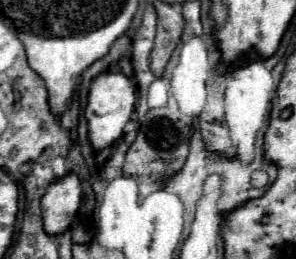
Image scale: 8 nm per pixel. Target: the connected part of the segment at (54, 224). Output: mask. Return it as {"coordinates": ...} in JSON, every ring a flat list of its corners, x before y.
{"coordinates":[[70,173,56,179,42,197,42,219,48,235,62,235,80,207,80,179]]}

